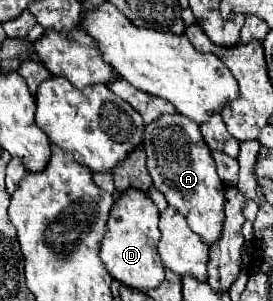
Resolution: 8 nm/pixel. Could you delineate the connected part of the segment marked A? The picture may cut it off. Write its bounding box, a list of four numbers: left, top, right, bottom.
[143,115,223,243]

